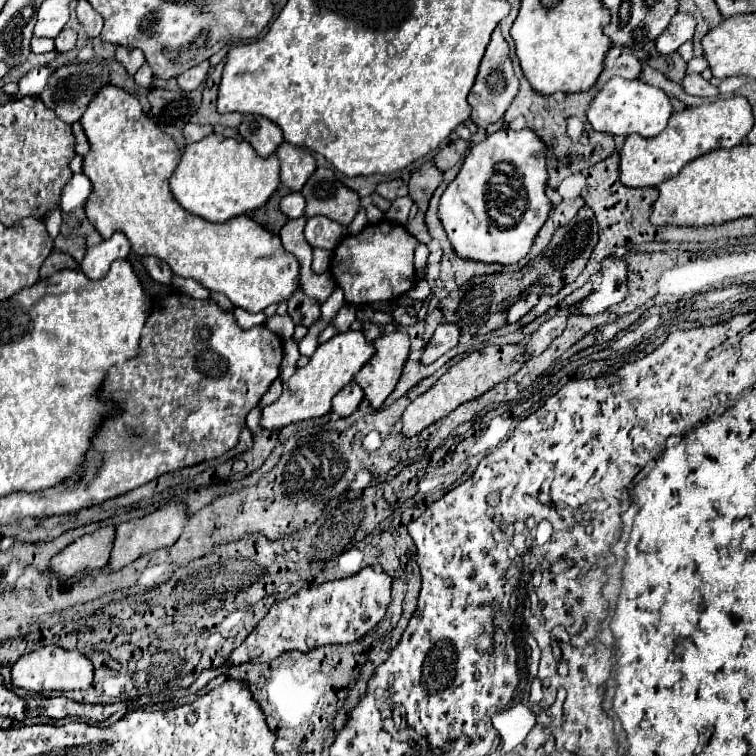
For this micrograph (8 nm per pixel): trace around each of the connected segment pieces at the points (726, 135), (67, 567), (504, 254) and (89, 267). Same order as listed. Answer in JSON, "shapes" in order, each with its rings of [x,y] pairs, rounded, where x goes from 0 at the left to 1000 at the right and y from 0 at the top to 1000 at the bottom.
{"shapes":[[[[970,127],[962,132],[948,132],[940,138],[930,138],[922,143],[906,143],[885,156],[882,169],[866,183],[845,183],[843,177],[829,180],[821,196],[821,220],[819,220],[819,241],[832,249],[853,249],[872,246],[877,238],[890,235],[901,228],[906,217],[914,212],[948,198],[948,196],[970,196],[985,188],[988,175],[996,167],[996,151],[991,132],[983,127]]],[[[152,696],[131,698],[123,706],[115,706],[89,725],[83,725],[65,746],[67,757],[75,762],[97,762],[104,754],[136,751],[144,743],[147,725],[152,714]]],[[[665,169],[655,177],[647,177],[639,188],[623,193],[607,230],[591,246],[581,267],[581,291],[591,307],[599,331],[610,341],[642,349],[681,349],[697,339],[705,315],[721,296],[726,278],[731,272],[729,265],[721,259],[724,246],[721,206],[724,193],[702,169],[692,169],[684,175]]],[[[152,307],[144,317],[136,317],[128,325],[115,328],[110,344],[107,344],[107,357],[112,360],[115,368],[131,370],[142,362],[144,352],[155,341],[168,341],[173,333],[173,323],[163,307]]]]}

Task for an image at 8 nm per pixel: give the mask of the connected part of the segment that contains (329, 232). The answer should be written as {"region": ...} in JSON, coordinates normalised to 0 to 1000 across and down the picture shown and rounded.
{"region":[[[417,286],[406,291],[403,315],[414,328],[443,331],[443,325],[459,311],[459,300],[435,291],[433,286]]]}

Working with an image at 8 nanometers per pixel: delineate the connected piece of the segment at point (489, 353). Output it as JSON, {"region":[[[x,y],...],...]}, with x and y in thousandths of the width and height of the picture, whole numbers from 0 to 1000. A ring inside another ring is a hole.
{"region":[[[665,455],[665,458],[642,458],[631,466],[623,466],[612,476],[607,476],[602,484],[597,484],[570,516],[560,519],[554,526],[549,526],[538,542],[533,545],[533,574],[536,577],[549,577],[581,553],[589,553],[594,545],[599,545],[607,534],[620,532],[626,526],[634,526],[644,516],[649,516],[655,508],[665,505],[668,500],[679,497],[692,487],[697,479],[697,466],[692,455]]]}

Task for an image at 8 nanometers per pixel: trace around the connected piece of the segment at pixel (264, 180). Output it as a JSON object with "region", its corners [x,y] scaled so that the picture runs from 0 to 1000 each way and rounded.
{"region":[[[279,177],[247,190],[242,209],[226,233],[226,254],[237,270],[276,294],[298,294],[308,286],[345,275],[369,246],[369,209],[343,209],[327,188]]]}

